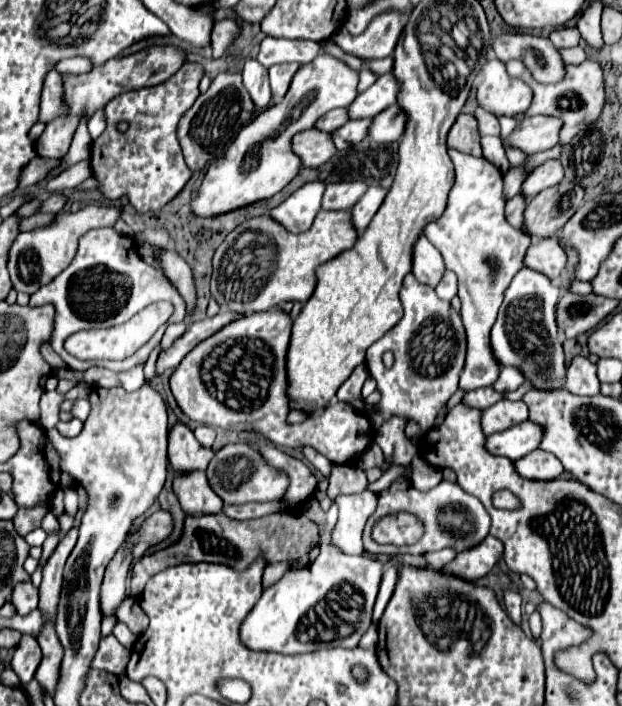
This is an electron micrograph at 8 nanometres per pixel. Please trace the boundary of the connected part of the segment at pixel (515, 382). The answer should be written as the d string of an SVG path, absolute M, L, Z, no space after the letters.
M503 367L503 375L499 375L499 383L495 383L493 389L499 393L507 393L507 391L515 391L523 383L525 383L525 375L521 369Z

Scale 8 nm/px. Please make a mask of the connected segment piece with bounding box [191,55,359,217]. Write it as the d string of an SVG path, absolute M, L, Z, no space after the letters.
M317 55L311 63L301 65L285 99L261 111L239 131L227 153L221 157L221 163L209 165L199 195L191 203L193 213L211 217L279 193L301 169L301 159L291 149L293 135L315 127L317 119L331 109L349 107L349 103L357 97L357 83L359 71L347 67L331 55Z

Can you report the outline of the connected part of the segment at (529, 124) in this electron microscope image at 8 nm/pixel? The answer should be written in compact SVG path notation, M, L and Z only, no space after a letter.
M549 115L525 117L511 133L507 143L523 149L525 153L547 151L559 143L561 127L563 121L559 117L549 117Z

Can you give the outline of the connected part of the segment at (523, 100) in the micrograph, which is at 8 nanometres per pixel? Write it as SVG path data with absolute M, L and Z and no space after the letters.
M493 57L483 67L483 83L477 87L477 101L487 113L519 117L531 105L531 89L523 81L511 79L505 65Z

